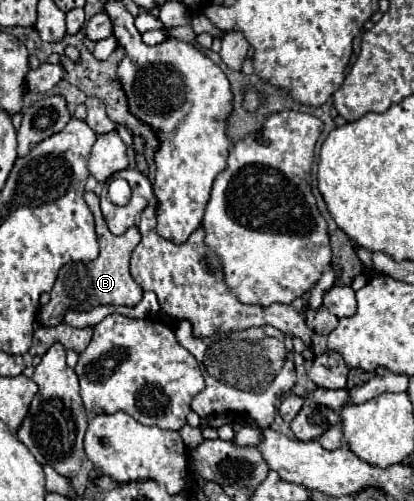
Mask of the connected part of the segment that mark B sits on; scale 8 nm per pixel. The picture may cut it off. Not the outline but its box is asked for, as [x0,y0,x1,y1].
[38,193,142,325]

